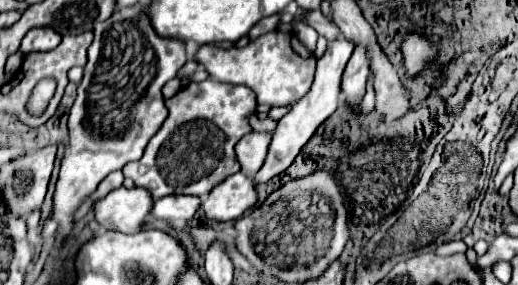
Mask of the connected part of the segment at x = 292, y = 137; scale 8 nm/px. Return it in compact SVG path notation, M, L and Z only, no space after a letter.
M339 36L337 40L331 40L327 44L325 54L317 60L317 72L315 72L313 88L309 90L307 96L303 96L297 104L293 104L293 108L277 122L277 128L273 132L273 140L271 140L271 146L269 146L267 160L261 166L261 170L255 174L255 182L267 182L273 176L285 172L293 164L293 160L299 154L299 150L303 148L303 144L307 144L309 138L315 134L319 124L323 120L327 120L331 116L331 112L337 108L337 98L339 98L339 92L341 92L341 88L339 88L341 74L345 70L345 64L347 64L351 52L353 52L353 42L345 36Z

